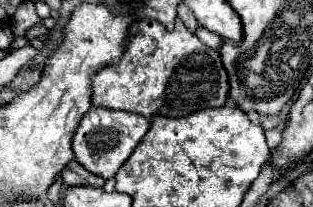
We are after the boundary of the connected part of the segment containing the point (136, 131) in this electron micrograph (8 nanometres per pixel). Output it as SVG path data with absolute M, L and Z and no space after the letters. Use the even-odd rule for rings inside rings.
M92 107L80 121L74 139L72 139L72 151L76 155L76 161L84 165L88 171L112 179L120 165L130 157L134 147L142 141L146 131L150 129L150 121L138 113L128 111L114 111L114 109L102 109Z

